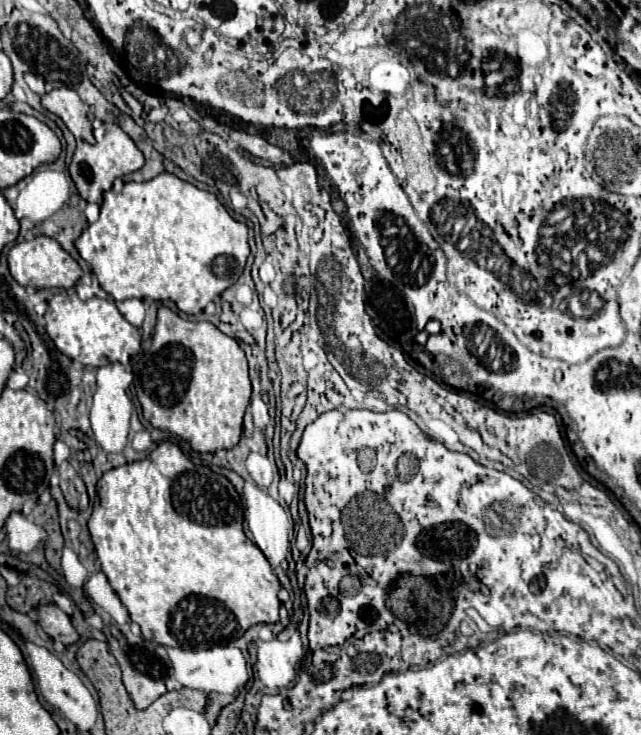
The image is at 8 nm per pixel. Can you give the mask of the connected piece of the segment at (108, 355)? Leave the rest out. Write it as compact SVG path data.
M75 291L57 293L51 297L47 305L45 321L47 321L47 335L51 337L55 347L69 359L89 367L103 367L111 361L127 365L129 359L141 347L139 329L133 327L129 321L125 321L125 317L115 307L113 299L91 297L87 301L81 301Z

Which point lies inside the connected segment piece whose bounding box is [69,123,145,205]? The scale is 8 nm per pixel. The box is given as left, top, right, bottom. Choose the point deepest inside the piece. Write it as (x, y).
(93, 168)

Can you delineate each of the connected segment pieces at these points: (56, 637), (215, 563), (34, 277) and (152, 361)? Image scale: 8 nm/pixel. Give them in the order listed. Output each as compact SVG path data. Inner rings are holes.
M55 603L39 605L39 625L53 641L61 641L63 645L71 645L79 639L69 615Z
M161 443L153 449L153 453L135 463L127 463L123 467L111 469L103 473L103 477L97 481L97 505L93 507L93 515L89 519L89 533L97 551L97 557L101 561L101 571L107 575L111 587L119 595L121 603L127 607L131 619L141 627L143 637L153 637L157 643L167 647L181 647L181 649L209 649L215 645L227 645L235 639L239 639L251 625L257 623L277 623L279 621L279 607L281 601L277 597L281 585L277 575L271 571L271 565L267 565L267 559L263 553L259 553L259 547L245 535L243 531L243 505L241 497L235 491L235 487L229 483L227 477L213 473L209 467L195 467L177 445L173 443Z
M39 235L31 241L21 241L21 243L15 243L11 249L9 249L9 271L11 275L15 277L15 281L23 287L37 287L37 289L43 289L43 287L61 287L61 289L69 289L73 287L79 277L81 277L81 267L79 263L53 239L53 237L47 237L47 235Z
M159 307L153 343L147 355L141 357L135 373L135 393L143 407L143 417L157 429L169 431L187 441L197 453L213 453L217 449L231 449L237 445L243 429L243 415L251 399L251 381L247 371L245 351L239 343L221 333L213 323L187 321L169 307Z

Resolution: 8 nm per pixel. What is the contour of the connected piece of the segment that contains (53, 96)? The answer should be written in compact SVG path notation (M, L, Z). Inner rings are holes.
M66 85L53 89L47 95L43 95L41 105L47 111L55 113L57 117L61 117L63 123L67 125L67 129L77 139L81 139L81 133L83 133L85 123L93 119L89 107L79 99L79 95L77 95L77 92L73 88Z

